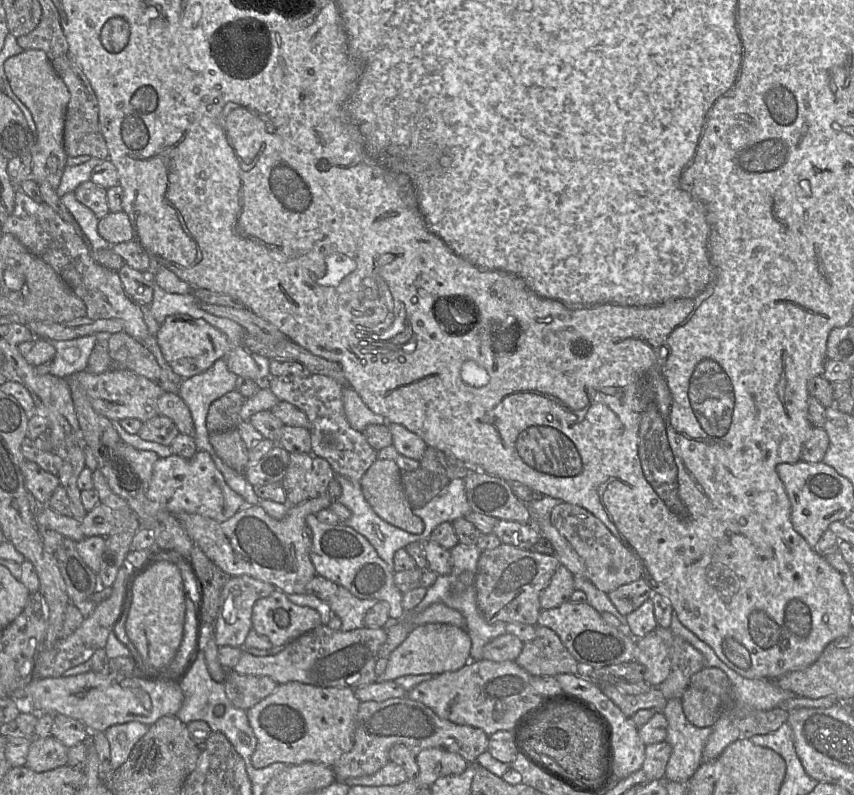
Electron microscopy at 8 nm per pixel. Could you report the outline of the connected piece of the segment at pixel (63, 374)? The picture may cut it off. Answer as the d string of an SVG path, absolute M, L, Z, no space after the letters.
M96 335L74 338L64 341L51 341L56 349L52 359L50 374L66 379L73 373L85 371L88 359L97 343Z

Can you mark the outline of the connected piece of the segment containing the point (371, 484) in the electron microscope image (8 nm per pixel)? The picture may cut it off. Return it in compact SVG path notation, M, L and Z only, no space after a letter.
M376 459L360 480L360 487L375 513L389 524L411 534L421 534L424 523L413 514L401 482L401 470L394 460Z

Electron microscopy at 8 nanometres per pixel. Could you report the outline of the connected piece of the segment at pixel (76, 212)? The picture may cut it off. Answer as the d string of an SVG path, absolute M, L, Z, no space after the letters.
M74 192L66 193L61 199L77 220L93 251L106 249L113 245L101 237L97 228L99 219L90 208L77 200Z

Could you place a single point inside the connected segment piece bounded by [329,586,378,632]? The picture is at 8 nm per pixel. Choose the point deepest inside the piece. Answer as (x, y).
(351, 610)

